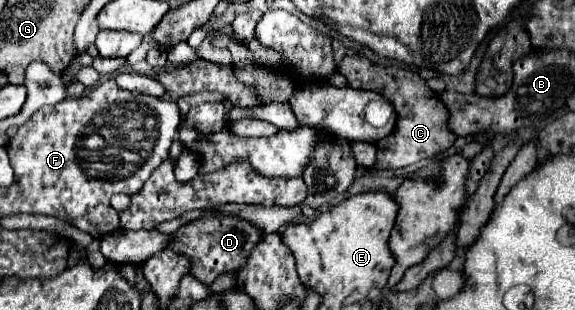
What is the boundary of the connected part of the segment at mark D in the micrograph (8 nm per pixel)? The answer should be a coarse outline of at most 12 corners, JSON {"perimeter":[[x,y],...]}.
{"perimeter":[[218,207],[172,233],[188,257],[210,287],[240,271],[262,241],[254,223]]}

